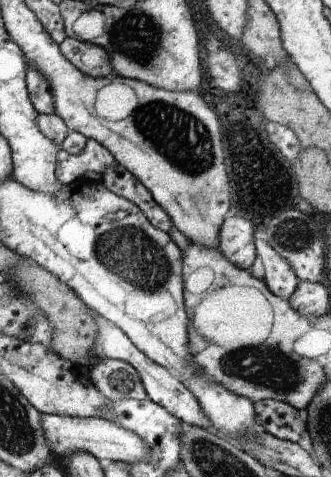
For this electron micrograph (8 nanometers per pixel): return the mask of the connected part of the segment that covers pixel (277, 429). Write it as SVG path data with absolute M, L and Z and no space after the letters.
M276 399L256 401L254 407L257 409L256 420L264 431L292 442L301 439L301 433L307 427L305 414L302 411Z

